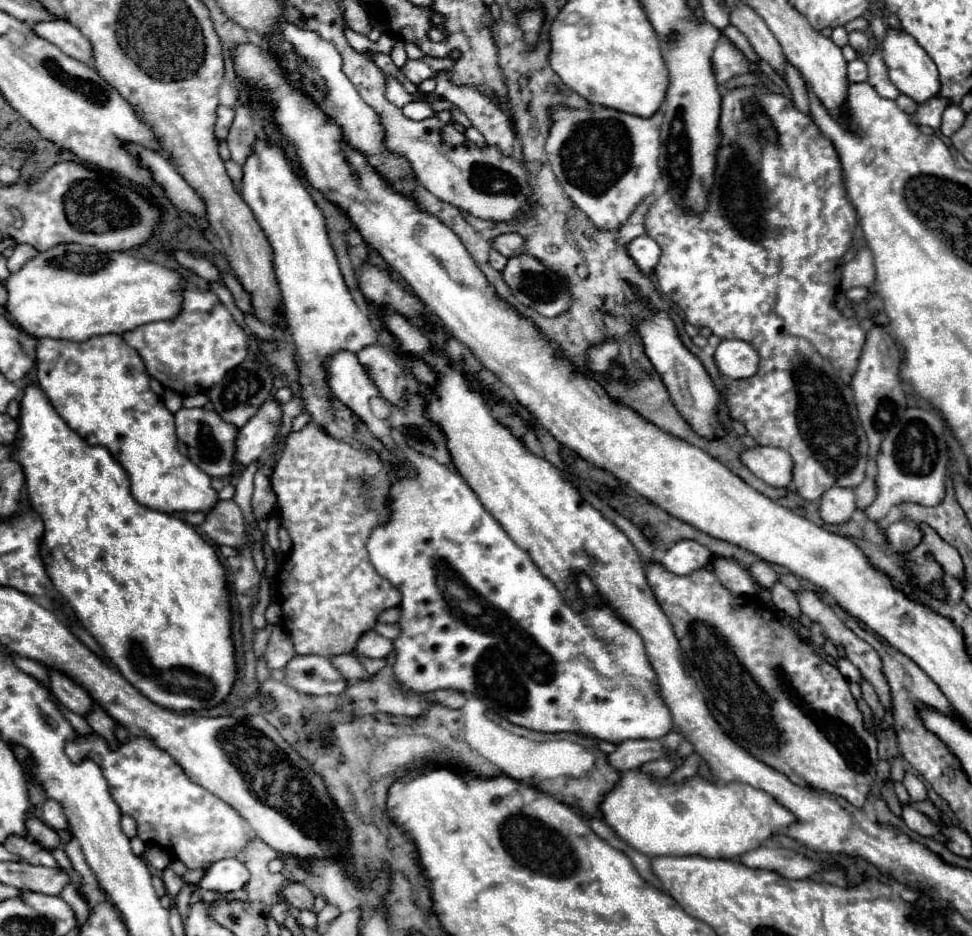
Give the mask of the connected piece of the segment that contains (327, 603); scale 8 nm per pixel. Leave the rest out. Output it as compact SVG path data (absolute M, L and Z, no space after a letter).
M306 423L300 431L292 431L288 435L286 447L282 451L282 457L280 457L278 465L276 465L274 475L272 475L270 481L272 481L272 489L274 489L276 497L278 497L276 509L280 513L282 527L290 533L290 539L292 539L292 551L288 553L288 557L284 559L284 563L280 567L280 573L276 575L276 591L278 591L278 599L280 599L282 611L284 611L284 629L290 633L298 655L334 657L334 655L352 653L354 647L356 647L356 643L358 643L358 639L360 639L360 635L366 633L366 631L370 631L370 629L374 629L378 615L384 609L398 607L400 601L402 601L402 593L388 579L384 579L382 575L376 573L376 569L372 567L372 563L368 559L368 551L366 551L366 541L368 541L372 529L390 521L390 487L392 487L392 481L394 481L392 475L390 475L390 469L376 455L370 455L368 451L362 451L358 447L352 447L348 443L342 443L342 441L334 439L332 435L326 433L324 427L320 427L316 423Z

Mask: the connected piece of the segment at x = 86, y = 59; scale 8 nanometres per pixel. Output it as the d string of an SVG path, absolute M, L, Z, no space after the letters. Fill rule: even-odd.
M58 19L58 21L46 21L46 23L34 23L36 35L42 39L48 39L54 43L62 53L70 55L72 59L78 59L86 65L94 65L92 57L92 43L68 21Z

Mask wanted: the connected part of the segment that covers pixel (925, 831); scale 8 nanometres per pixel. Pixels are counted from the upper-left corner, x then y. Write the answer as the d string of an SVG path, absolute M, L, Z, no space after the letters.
M904 805L904 807L902 807L902 819L904 819L904 823L906 823L910 829L914 829L918 835L922 835L922 837L932 837L932 839L936 839L936 841L946 843L946 837L940 833L940 829L938 829L924 813L920 813L920 811Z

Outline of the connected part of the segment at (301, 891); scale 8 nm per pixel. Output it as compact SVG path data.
M286 883L284 885L284 899L296 907L296 909L308 909L308 911L314 911L314 893L300 885L300 883Z

